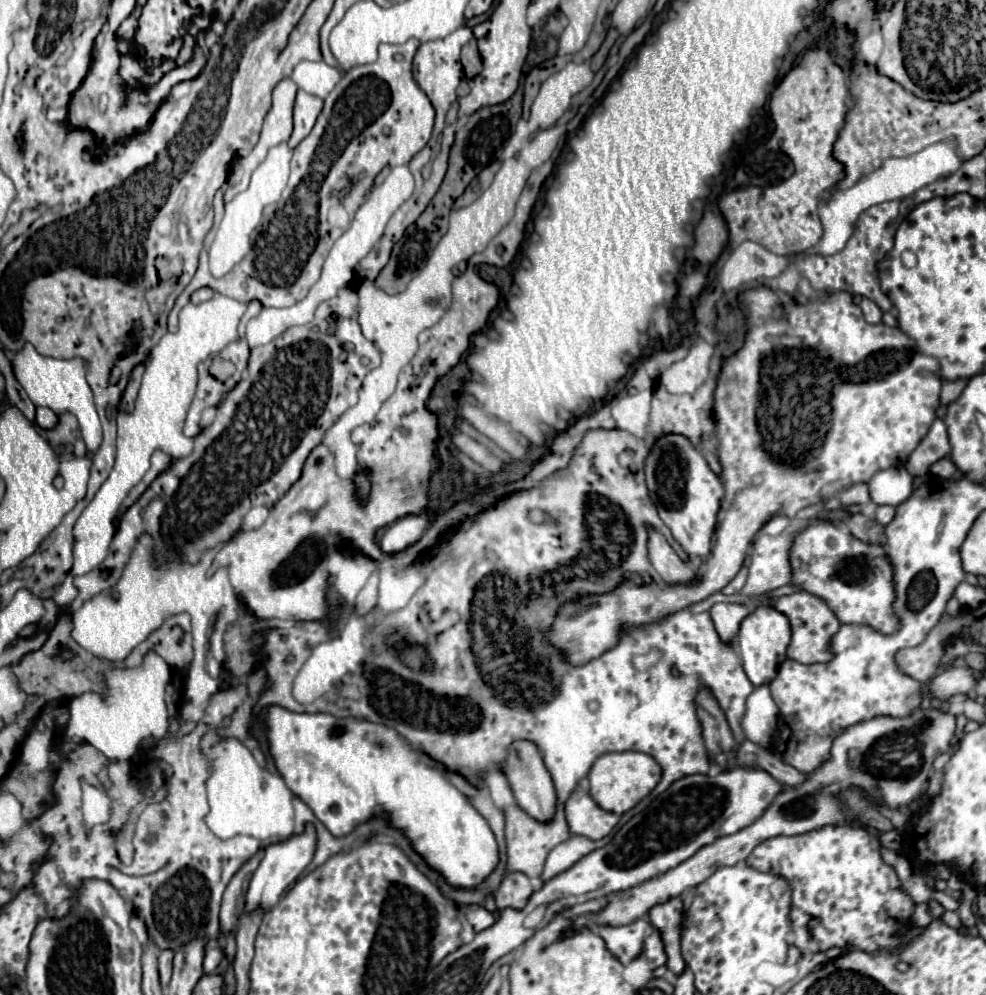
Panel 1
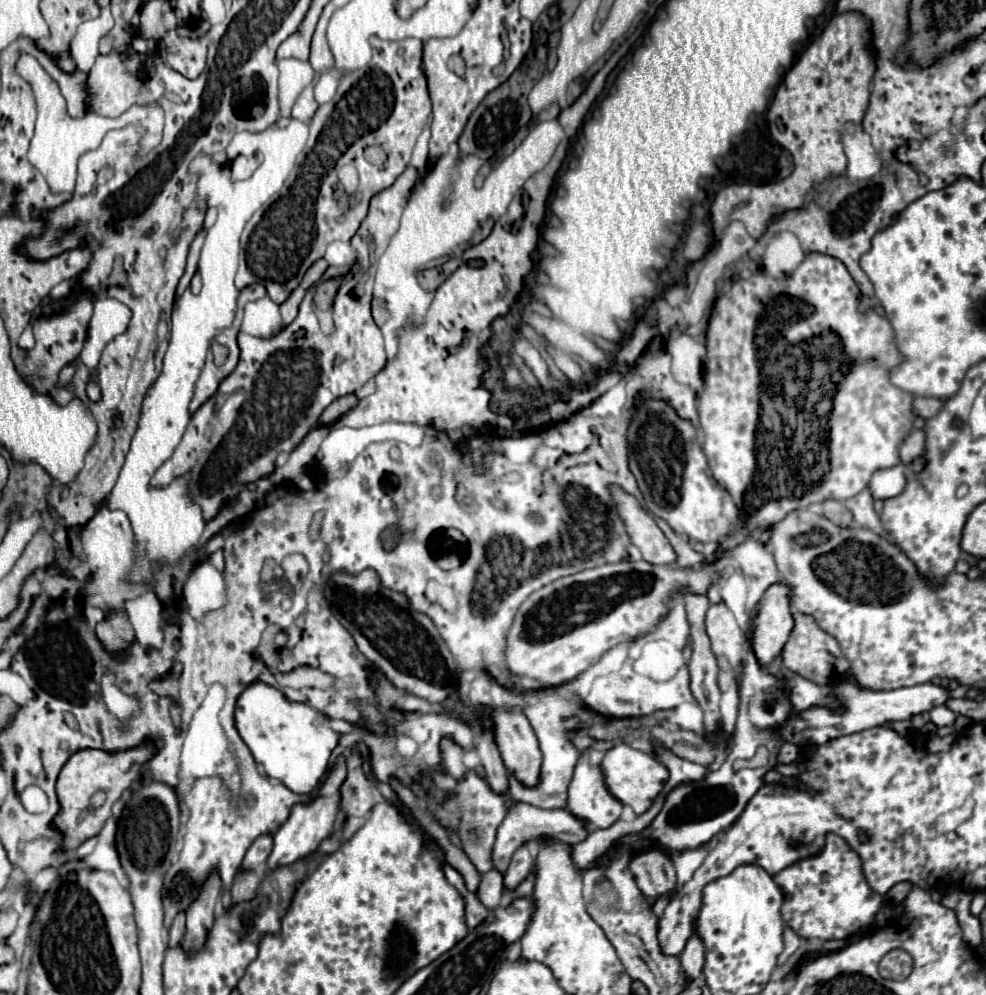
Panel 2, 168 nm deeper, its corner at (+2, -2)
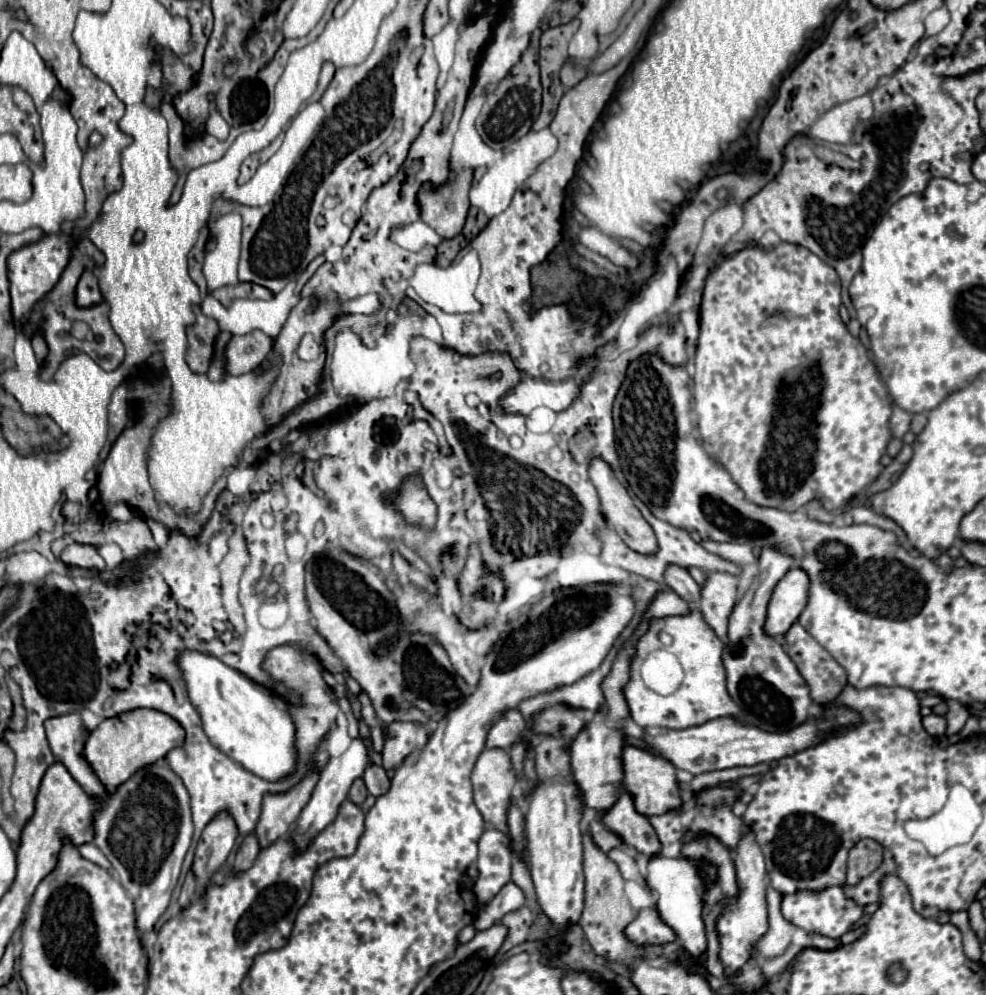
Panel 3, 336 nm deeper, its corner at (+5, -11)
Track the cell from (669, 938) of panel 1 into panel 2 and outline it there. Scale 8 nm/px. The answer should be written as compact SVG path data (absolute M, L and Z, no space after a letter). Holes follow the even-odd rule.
M652 848L630 858L630 870L644 896L656 900L676 886L676 872L668 852Z

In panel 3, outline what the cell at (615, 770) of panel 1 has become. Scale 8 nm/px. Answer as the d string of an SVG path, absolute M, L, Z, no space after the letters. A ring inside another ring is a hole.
M625 747L623 755L623 787L625 791L633 797L635 801L635 809L645 815L661 815L669 809L675 809L681 805L681 795L679 795L679 787L677 787L677 777L675 777L675 767L665 761L663 757L657 757L649 751L637 749L637 747Z

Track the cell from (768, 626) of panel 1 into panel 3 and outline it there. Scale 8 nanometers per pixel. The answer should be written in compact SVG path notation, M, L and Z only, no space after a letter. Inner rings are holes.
M789 569L779 585L775 585L765 621L765 633L769 637L783 637L797 621L807 605L807 589L809 579L801 569Z

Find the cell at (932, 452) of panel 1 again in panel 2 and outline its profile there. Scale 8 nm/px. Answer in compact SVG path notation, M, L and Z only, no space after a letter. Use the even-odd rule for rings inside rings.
M912 430L900 444L900 460L908 464L910 460L916 460L924 454L926 446L926 434L922 430Z

